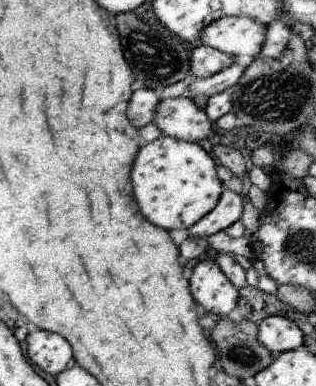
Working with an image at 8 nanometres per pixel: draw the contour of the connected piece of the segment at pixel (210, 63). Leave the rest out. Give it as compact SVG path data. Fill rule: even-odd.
M197 43L191 51L190 70L194 71L194 75L200 79L212 77L212 75L232 67L234 63L236 62L232 55L222 53L208 45Z

